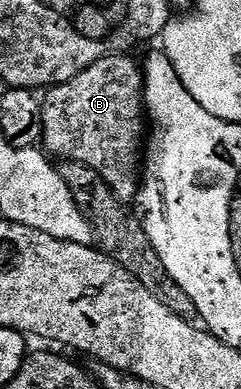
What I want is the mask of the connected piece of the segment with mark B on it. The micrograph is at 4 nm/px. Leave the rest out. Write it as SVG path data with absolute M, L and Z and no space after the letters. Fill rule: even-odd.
M109 54L102 57L98 62L94 62L89 69L83 70L76 78L71 78L68 82L62 82L60 85L54 85L43 93L42 103L44 109L42 110L42 126L44 127L44 134L42 137L42 144L45 149L53 157L61 156L61 161L67 162L73 160L82 166L90 166L90 170L94 170L106 182L106 186L110 186L110 190L119 200L125 202L135 201L136 194L140 190L142 183L142 145L146 140L146 109L144 106L144 74L139 63L132 61L133 57L128 54Z

